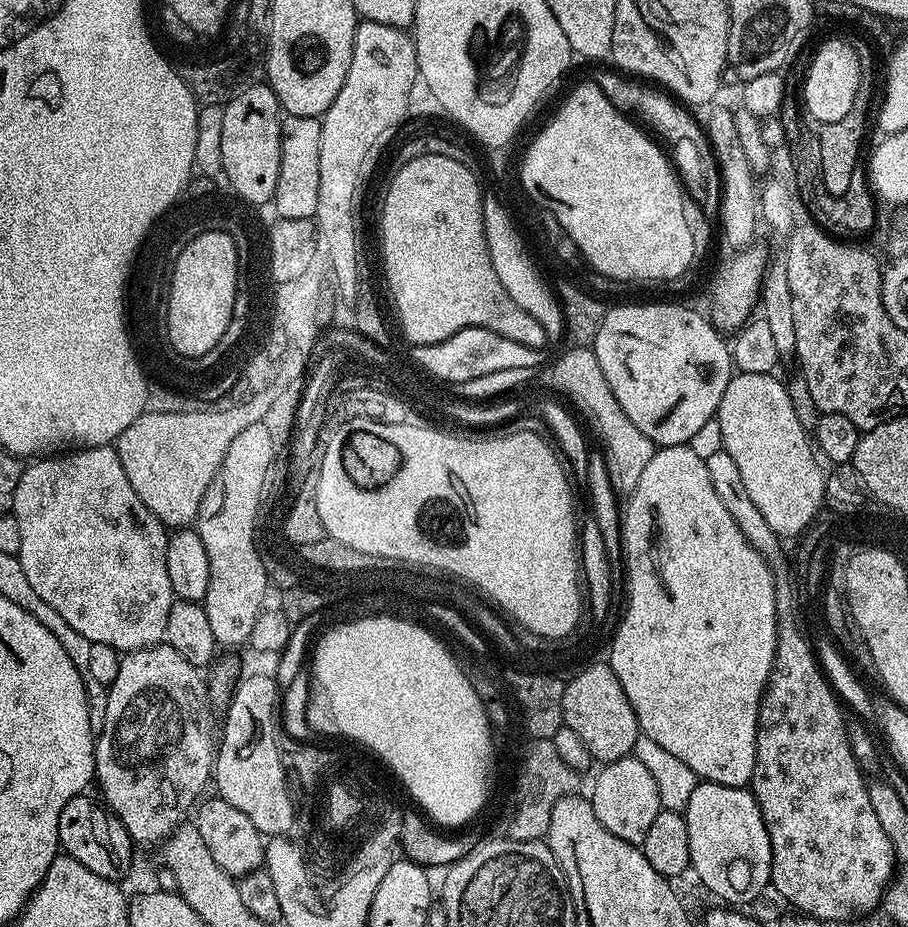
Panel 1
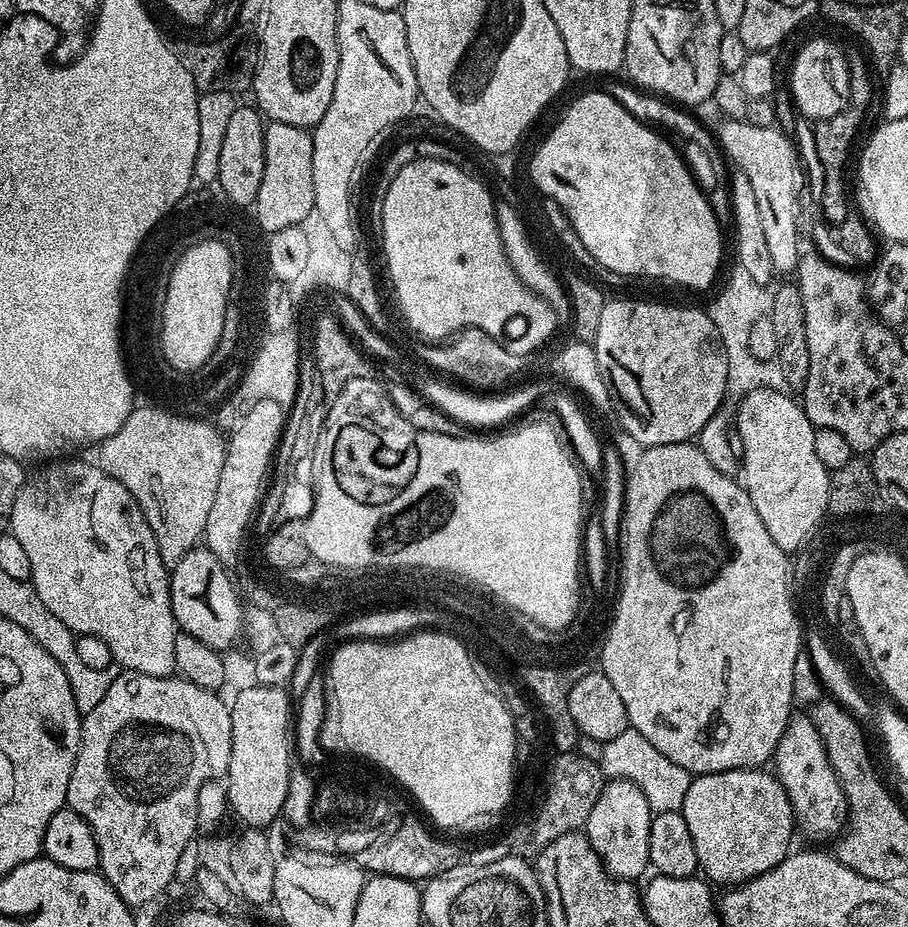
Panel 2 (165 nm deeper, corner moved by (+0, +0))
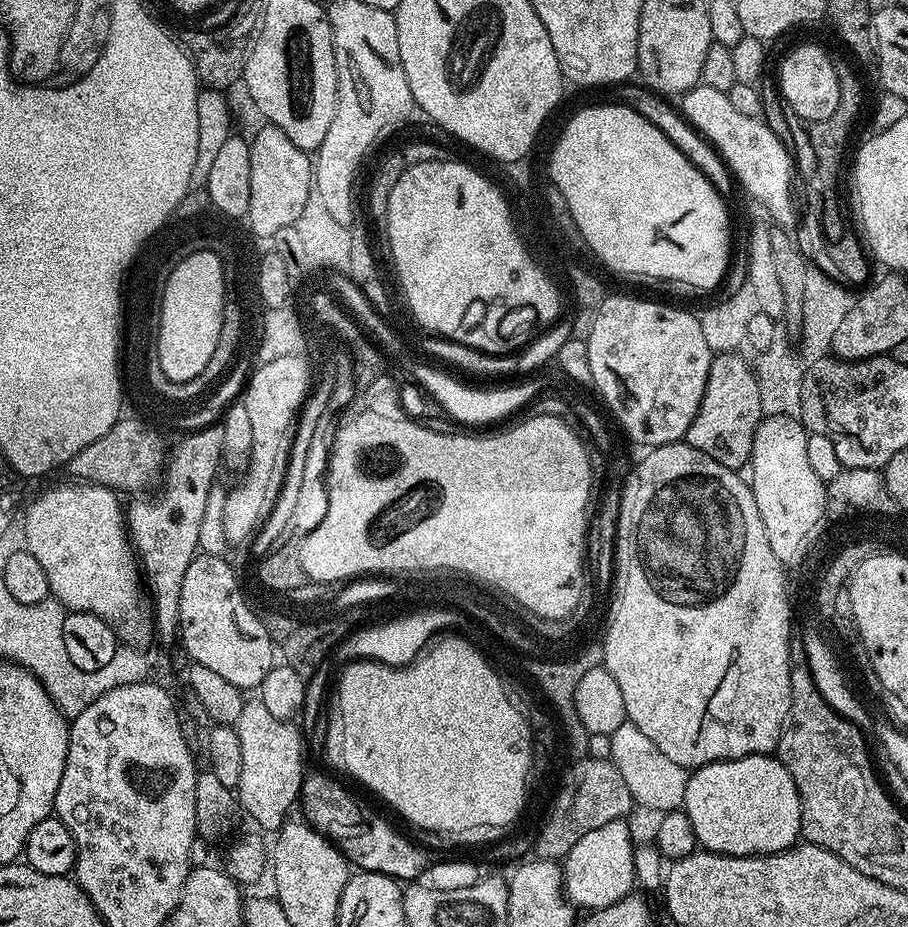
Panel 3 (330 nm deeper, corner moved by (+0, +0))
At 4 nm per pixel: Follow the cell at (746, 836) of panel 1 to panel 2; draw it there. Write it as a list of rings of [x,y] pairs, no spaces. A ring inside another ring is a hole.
[[[739,768],[696,776],[686,790],[682,811],[686,826],[690,826],[690,838],[694,838],[699,871],[705,872],[709,881],[739,886],[770,871],[789,855],[792,832],[794,836],[790,798],[775,775],[764,771],[768,770]]]

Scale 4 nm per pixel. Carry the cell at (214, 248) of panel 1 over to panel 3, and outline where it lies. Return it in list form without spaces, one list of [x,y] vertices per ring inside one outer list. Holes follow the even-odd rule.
[[[214,252],[192,253],[176,266],[161,298],[160,325],[157,326],[157,354],[166,378],[176,384],[202,374],[214,354],[222,334],[224,310],[223,262]]]

